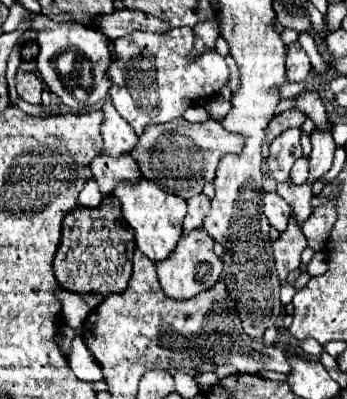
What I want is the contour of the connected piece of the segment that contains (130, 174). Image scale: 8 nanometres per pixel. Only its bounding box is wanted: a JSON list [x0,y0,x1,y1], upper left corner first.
[90,152,142,196]

